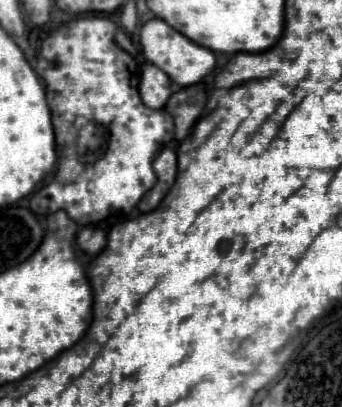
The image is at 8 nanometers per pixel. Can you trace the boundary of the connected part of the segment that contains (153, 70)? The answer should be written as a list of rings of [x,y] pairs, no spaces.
[[[152,63],[142,65],[142,77],[140,77],[140,97],[144,105],[150,109],[162,109],[164,101],[170,97],[170,79],[164,71],[160,71]]]

